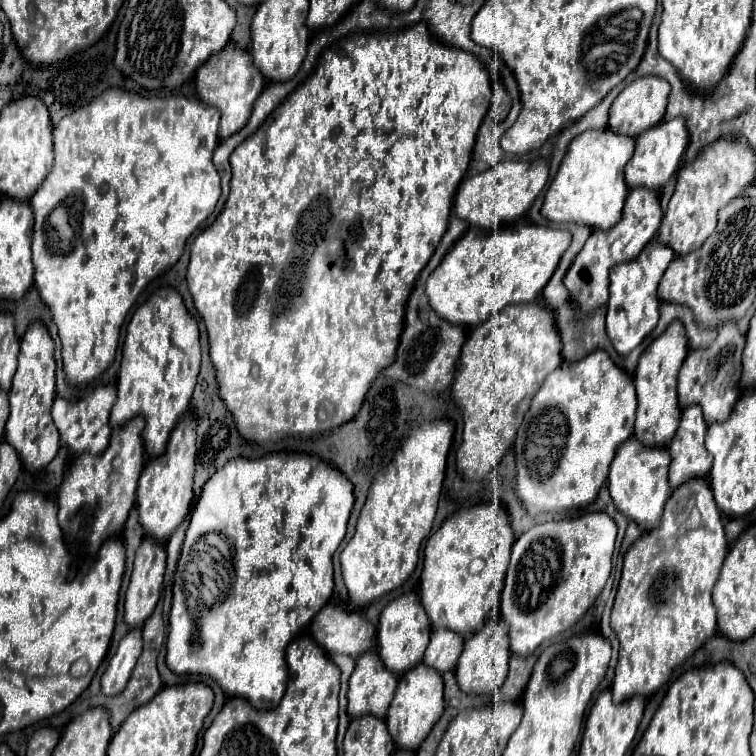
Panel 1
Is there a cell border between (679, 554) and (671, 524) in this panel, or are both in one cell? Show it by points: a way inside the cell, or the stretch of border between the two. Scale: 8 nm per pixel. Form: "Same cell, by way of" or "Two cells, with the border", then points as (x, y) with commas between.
Same cell, by way of (664, 539)

